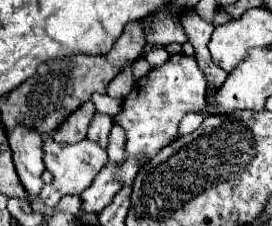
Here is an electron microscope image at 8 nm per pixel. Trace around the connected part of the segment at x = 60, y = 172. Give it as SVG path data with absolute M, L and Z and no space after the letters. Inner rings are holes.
M47 137L43 149L45 149L45 159L43 159L45 167L53 175L53 183L45 185L43 195L41 195L43 203L47 207L55 207L63 195L79 195L79 193L83 193L93 183L95 175L107 163L105 149L101 149L97 143L93 143L89 139L83 139L83 141L75 143L75 145L61 145L61 143L53 141L51 137Z

